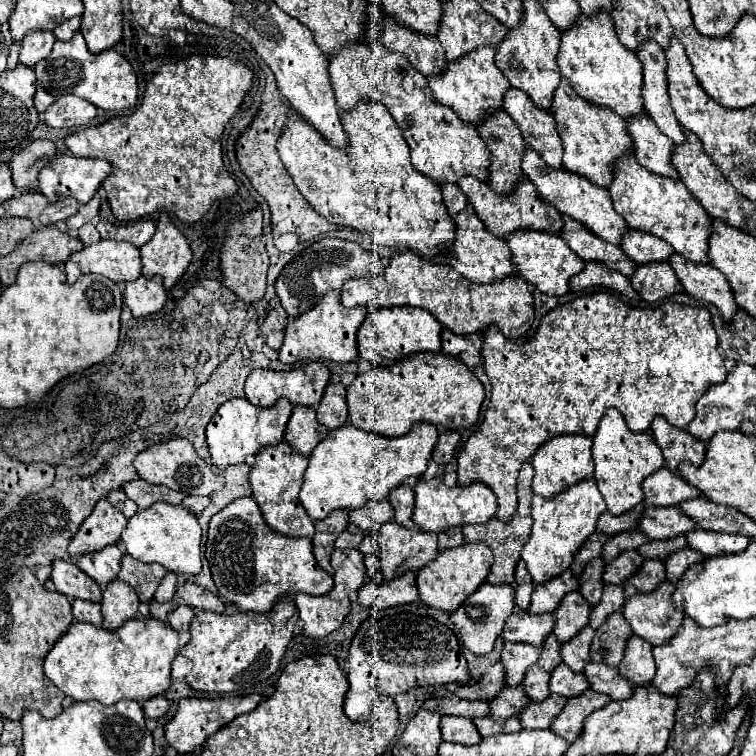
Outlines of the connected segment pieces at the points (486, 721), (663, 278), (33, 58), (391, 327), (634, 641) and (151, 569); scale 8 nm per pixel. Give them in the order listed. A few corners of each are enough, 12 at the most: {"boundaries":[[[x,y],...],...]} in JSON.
{"boundaries":[[[492,717],[474,719],[482,737],[502,733],[504,723]],[[668,263],[638,265],[630,281],[650,303],[684,291]],[[32,31],[22,39],[20,63],[34,67],[48,57],[56,37]],[[424,309],[366,315],[358,355],[374,367],[438,353],[442,325]],[[632,637],[618,665],[632,685],[648,685],[654,675],[652,645]],[[124,555],[118,579],[142,603],[154,599],[166,569]]]}

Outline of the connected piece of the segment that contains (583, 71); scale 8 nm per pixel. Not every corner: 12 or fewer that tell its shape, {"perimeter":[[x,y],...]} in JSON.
{"perimeter":[[608,13],[562,31],[558,67],[584,101],[646,115],[642,63]]}

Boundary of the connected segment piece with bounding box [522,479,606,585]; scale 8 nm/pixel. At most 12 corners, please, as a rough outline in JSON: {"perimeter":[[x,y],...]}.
{"perimeter":[[594,479],[534,495],[522,559],[536,585],[572,565],[606,511]]}

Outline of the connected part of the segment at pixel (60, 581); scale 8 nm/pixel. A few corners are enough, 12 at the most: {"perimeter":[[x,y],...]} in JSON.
{"perimeter":[[72,561],[52,563],[56,589],[70,599],[102,601],[100,585]]}

